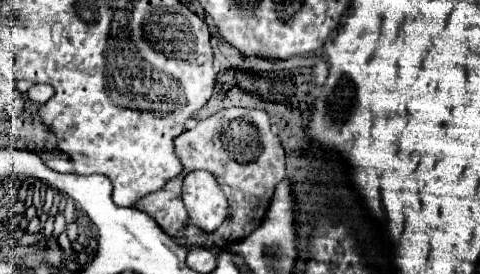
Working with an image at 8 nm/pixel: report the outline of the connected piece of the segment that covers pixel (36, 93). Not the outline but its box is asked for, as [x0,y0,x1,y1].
[27,84,53,104]

